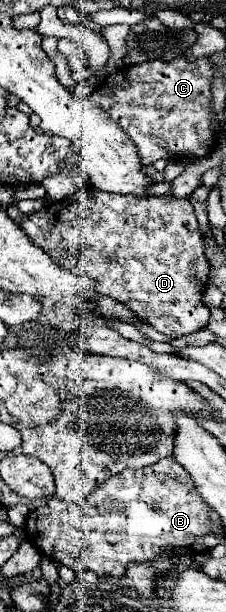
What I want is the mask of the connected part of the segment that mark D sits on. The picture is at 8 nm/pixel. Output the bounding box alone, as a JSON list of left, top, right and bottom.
[17,187,209,337]

